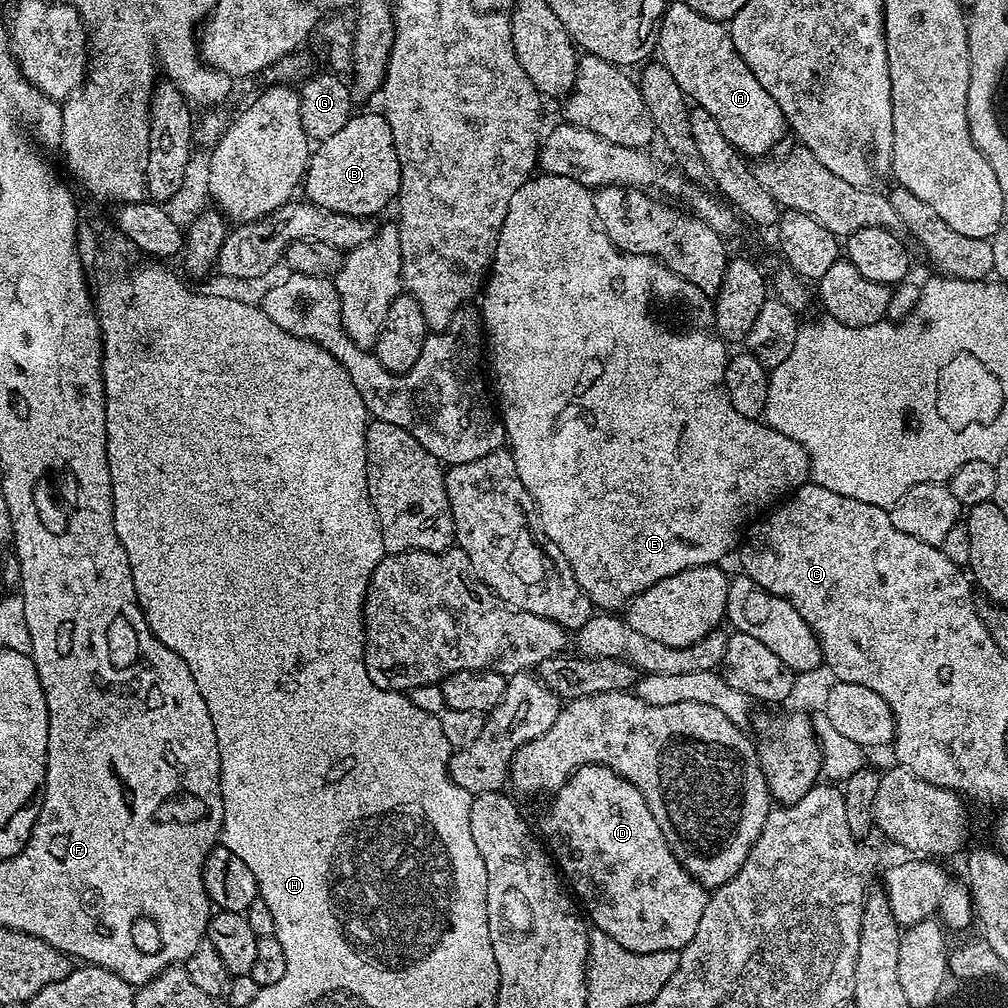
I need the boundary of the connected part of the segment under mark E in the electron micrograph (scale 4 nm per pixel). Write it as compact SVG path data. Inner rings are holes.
M536 174L528 179L525 184L518 186L518 190L514 190L514 198L510 198L510 210L506 210L506 222L502 222L502 230L498 234L498 246L492 259L491 269L486 276L486 283L482 288L482 295L479 297L479 300L481 300L478 300L478 307L480 309L480 318L484 322L486 360L490 365L490 376L494 381L495 395L498 397L498 412L504 422L506 444L514 458L514 466L518 470L518 478L522 482L522 486L526 486L530 498L534 498L536 513L539 514L540 521L542 522L542 530L546 530L550 542L554 542L562 550L562 554L566 554L566 562L570 562L570 570L574 570L574 578L578 582L578 586L590 597L593 605L600 610L620 610L631 602L638 593L646 591L650 586L654 586L654 582L658 582L662 578L670 578L674 574L694 566L719 565L721 563L720 559L732 547L735 549L741 543L740 531L743 530L744 523L751 516L757 515L756 517L759 517L765 510L771 509L781 498L787 497L793 490L801 488L809 479L810 473L806 450L802 450L802 446L798 442L794 442L794 438L786 438L786 434L778 434L778 430L774 430L766 422L746 418L742 414L738 414L738 410L734 410L734 406L730 406L730 398L726 394L726 386L724 385L726 366L730 359L729 345L725 341L711 331L708 331L709 333L703 332L700 328L692 328L689 332L671 332L666 325L659 324L652 317L652 300L669 300L672 304L685 304L688 308L704 308L707 304L709 307L709 297L705 296L704 291L698 286L688 283L687 280L683 280L683 278L672 272L671 269L665 268L655 256L621 252L616 247L616 241L611 240L607 236L600 226L600 221L596 219L592 198L593 193L585 188L583 184L574 182L574 178Z

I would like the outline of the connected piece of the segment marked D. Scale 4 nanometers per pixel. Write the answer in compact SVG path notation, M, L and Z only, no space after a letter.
M587 764L581 768L577 768L575 772L569 775L562 787L555 789L552 805L548 808L548 813L540 820L539 831L544 831L543 839L546 841L547 851L550 853L555 867L558 869L561 877L566 881L567 887L570 889L571 895L582 905L583 911L586 913L587 919L592 920L595 931L604 932L610 938L614 938L614 942L618 942L618 946L622 946L631 952L638 954L654 954L655 952L680 952L690 942L690 938L694 938L694 934L698 934L698 922L702 922L702 910L706 910L706 902L708 901L710 892L692 877L682 865L679 864L678 858L670 850L667 845L666 838L662 834L662 830L658 830L658 822L654 822L654 814L650 814L650 806L646 806L646 798L642 798L642 794L636 789L634 784L626 782L626 778L622 778L614 770L610 770L606 766L598 766L597 764Z

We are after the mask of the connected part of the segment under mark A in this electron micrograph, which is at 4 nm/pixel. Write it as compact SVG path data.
M682 2L669 3L658 25L658 56L689 101L698 102L699 107L707 110L722 134L745 157L769 155L784 132L786 136L786 121L778 102L766 94L762 82L742 62L731 31L721 21L706 18Z

